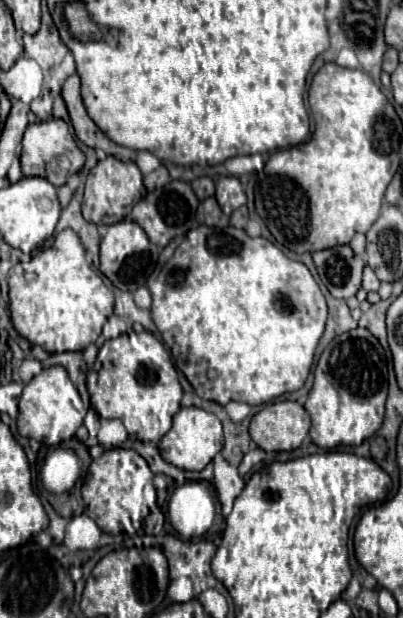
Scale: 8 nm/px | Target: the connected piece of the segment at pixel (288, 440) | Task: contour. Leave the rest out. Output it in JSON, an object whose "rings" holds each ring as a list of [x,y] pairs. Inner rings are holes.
{"rings":[[[282,400],[268,404],[250,422],[250,438],[262,450],[294,450],[310,430],[310,416],[302,404]]]}

